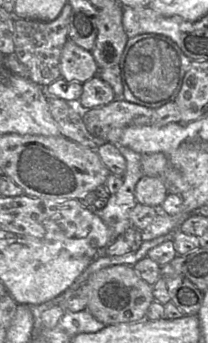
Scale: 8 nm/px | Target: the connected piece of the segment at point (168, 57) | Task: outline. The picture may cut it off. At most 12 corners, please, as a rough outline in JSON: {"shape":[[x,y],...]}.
{"shape":[[129,38],[123,100],[174,101],[192,60],[170,38]]}

